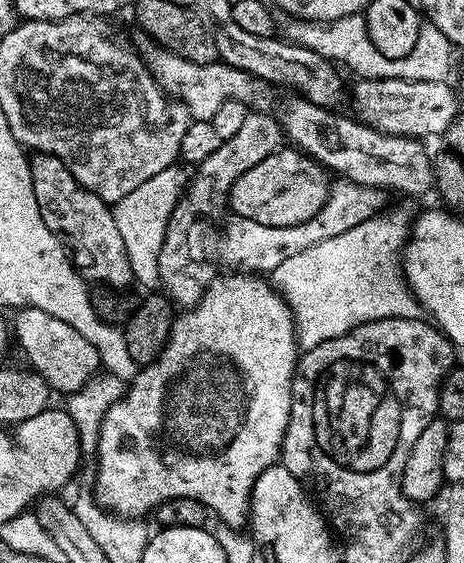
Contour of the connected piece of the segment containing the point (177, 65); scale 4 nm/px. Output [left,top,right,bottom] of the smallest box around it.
[132,31,274,121]

